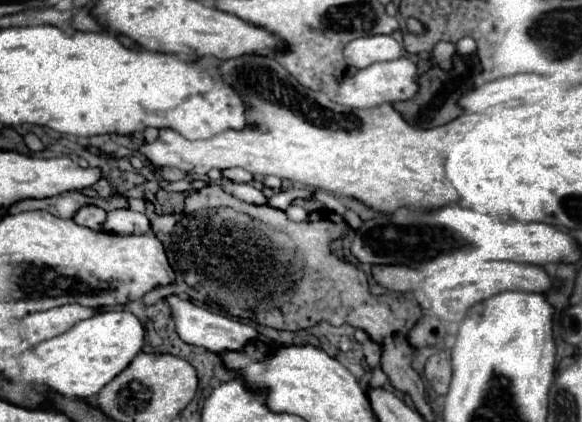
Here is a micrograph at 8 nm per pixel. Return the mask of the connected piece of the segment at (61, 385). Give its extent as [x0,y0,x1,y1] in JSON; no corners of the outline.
[19,311,145,397]

